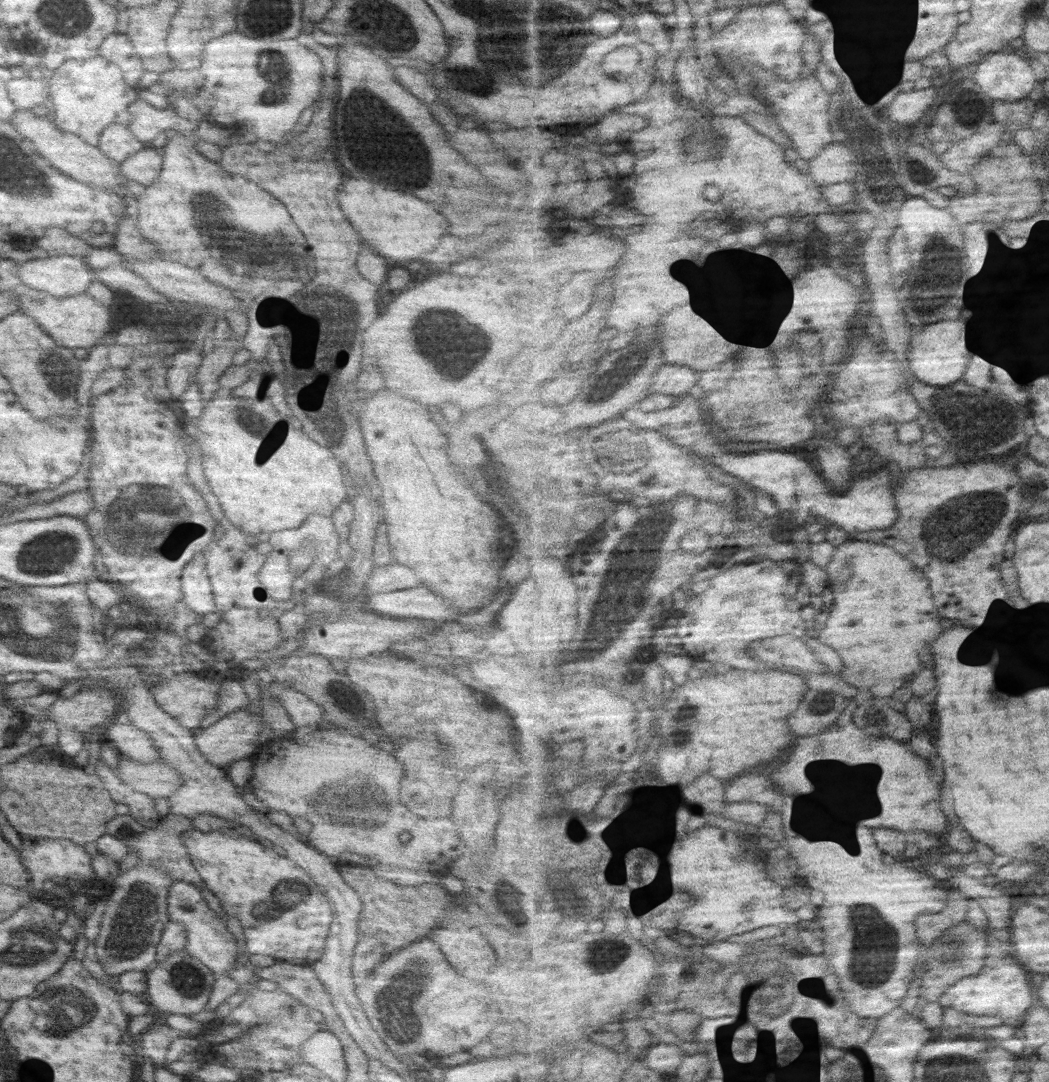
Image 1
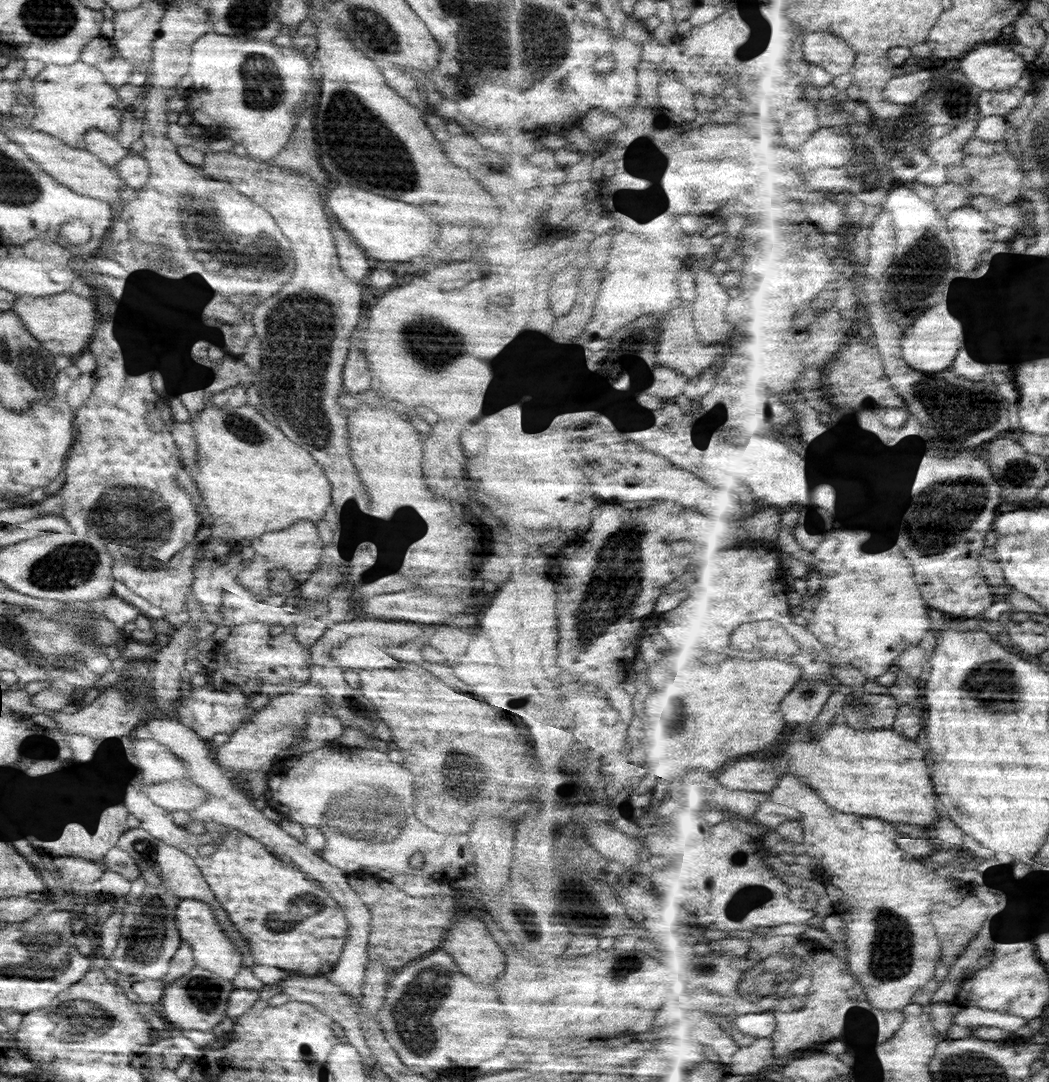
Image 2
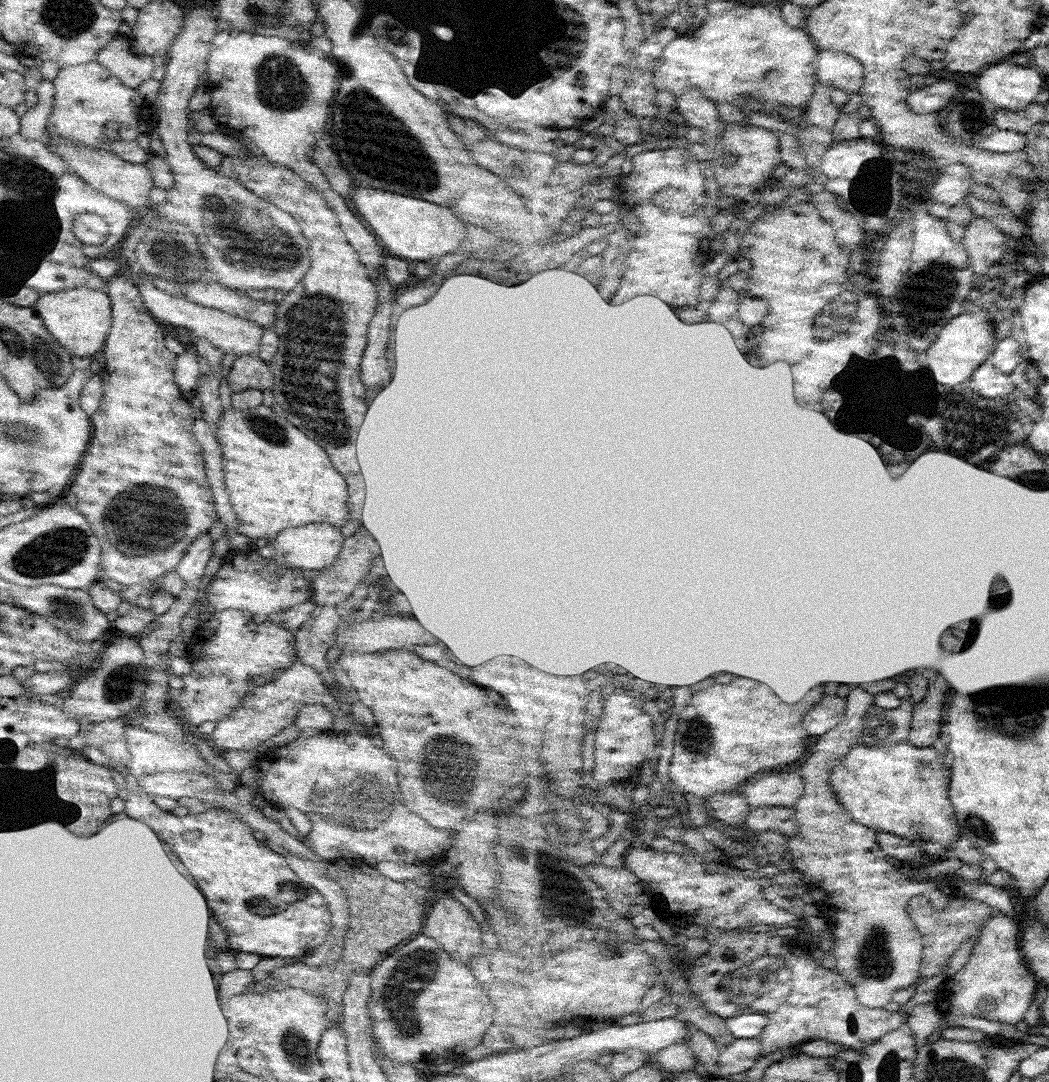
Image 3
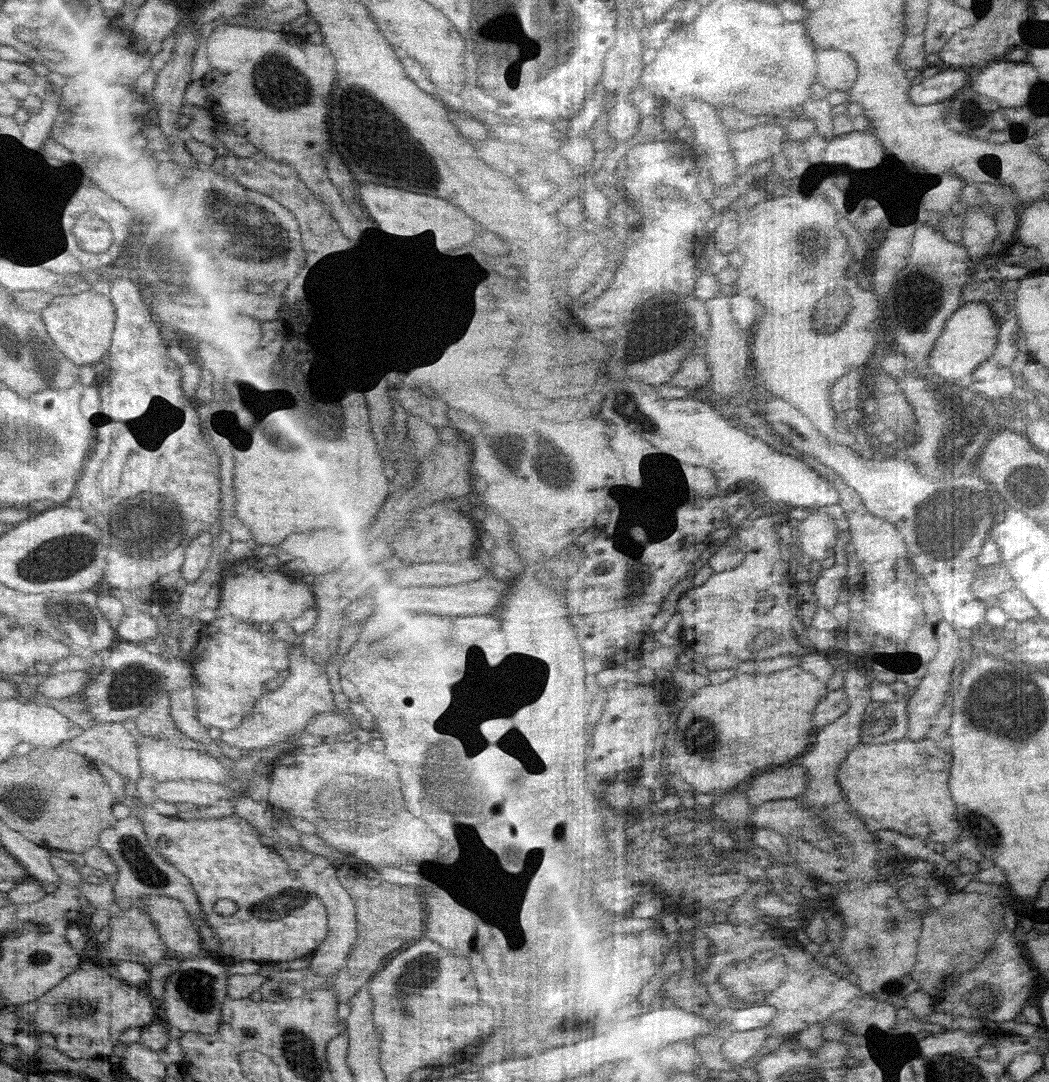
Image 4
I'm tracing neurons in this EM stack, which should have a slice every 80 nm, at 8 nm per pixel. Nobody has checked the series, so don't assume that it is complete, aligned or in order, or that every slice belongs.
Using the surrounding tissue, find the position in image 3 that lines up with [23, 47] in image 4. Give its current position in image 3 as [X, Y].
[19, 41]

